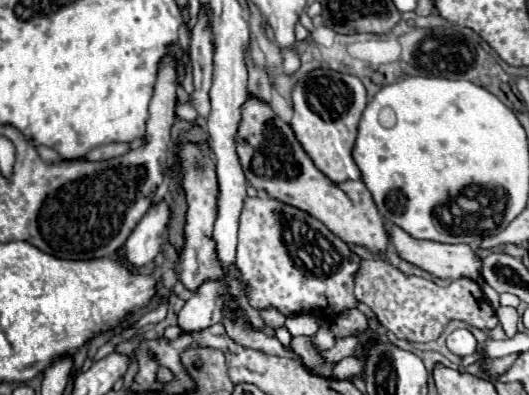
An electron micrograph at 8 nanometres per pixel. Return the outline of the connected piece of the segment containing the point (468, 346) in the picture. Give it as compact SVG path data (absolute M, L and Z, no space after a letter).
M467 328L455 330L453 334L447 336L447 348L457 356L469 356L475 352L477 340L473 338L473 334Z

